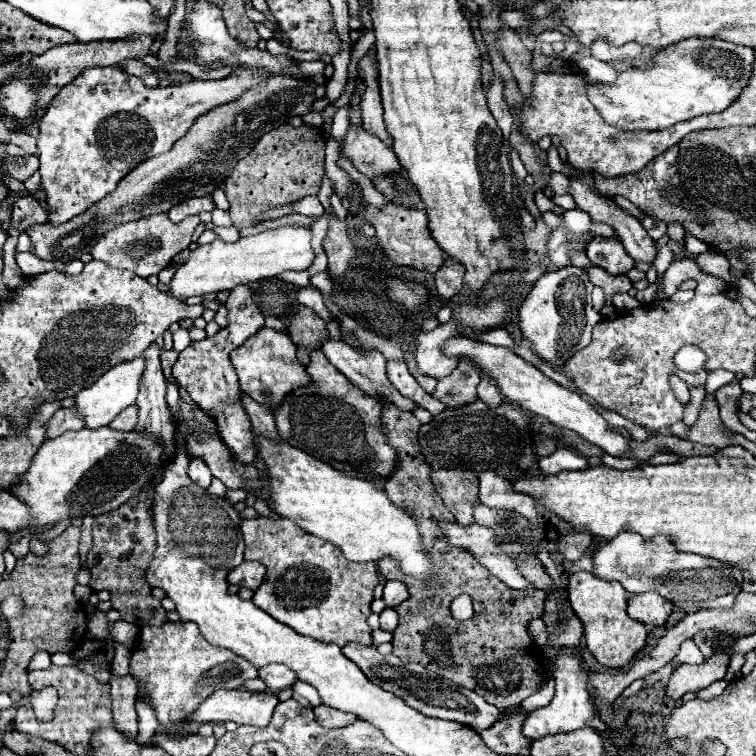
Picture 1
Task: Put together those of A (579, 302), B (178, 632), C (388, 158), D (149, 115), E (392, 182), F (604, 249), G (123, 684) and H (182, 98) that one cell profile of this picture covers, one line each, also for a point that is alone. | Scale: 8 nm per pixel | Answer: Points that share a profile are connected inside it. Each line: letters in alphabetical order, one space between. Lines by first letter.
A
B
C
D H
E
F
G

